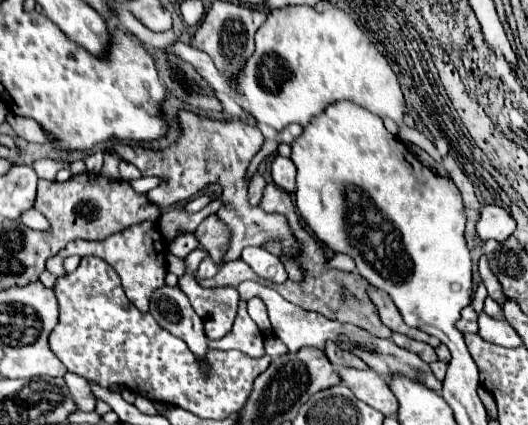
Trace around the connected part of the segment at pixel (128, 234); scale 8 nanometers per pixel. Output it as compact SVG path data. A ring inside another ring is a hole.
M145 221L145 223L139 223L139 225L127 227L125 231L115 233L115 235L103 239L103 241L73 241L63 251L59 251L57 255L53 255L47 261L47 271L53 273L55 277L65 275L67 271L63 267L63 261L67 257L71 257L71 255L81 255L81 257L95 255L95 257L103 259L105 263L113 265L113 269L121 277L121 285L123 285L123 291L125 291L127 299L139 311L143 311L143 313L149 311L149 299L151 299L153 291L163 285L163 279L165 279L165 273L167 273L167 263L165 263L167 245L165 245L163 235L159 233L157 223L151 223L151 221Z

